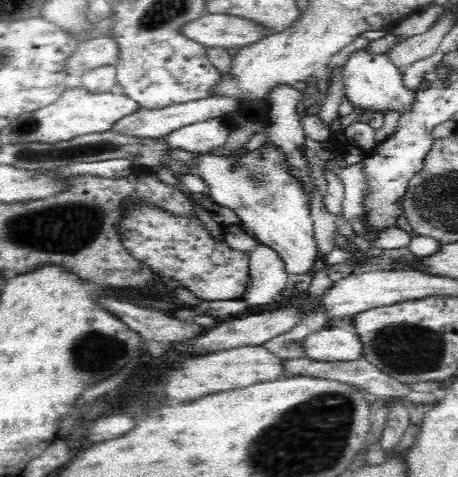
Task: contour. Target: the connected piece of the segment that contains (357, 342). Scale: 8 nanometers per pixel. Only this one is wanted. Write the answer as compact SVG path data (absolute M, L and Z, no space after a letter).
M340 321L308 334L301 342L306 358L332 362L362 358L362 341L352 323Z

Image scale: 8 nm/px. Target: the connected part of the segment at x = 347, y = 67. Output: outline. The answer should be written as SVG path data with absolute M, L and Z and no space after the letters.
M359 49L350 54L343 66L343 83L345 105L351 108L361 108L366 112L378 111L385 113L388 109L398 111L402 116L414 104L417 90L406 88L403 83L402 68L396 67L387 53L372 53Z

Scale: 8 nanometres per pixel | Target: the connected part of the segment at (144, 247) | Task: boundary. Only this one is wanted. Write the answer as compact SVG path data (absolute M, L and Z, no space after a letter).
M143 202L124 204L124 220L118 226L122 245L132 257L158 272L164 286L186 286L202 300L242 299L249 280L249 254L230 248L225 241L214 241L197 217L176 216Z

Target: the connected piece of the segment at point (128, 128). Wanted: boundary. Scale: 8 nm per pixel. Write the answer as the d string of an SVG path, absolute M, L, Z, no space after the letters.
M210 96L200 100L170 105L161 109L147 109L142 107L132 114L127 114L120 118L120 120L117 120L109 130L119 132L120 134L159 140L169 132L178 130L178 128L182 128L183 126L188 126L188 124L204 122L209 118L222 118L222 116L226 116L230 111L237 109L238 106L240 106L240 102L237 98Z

